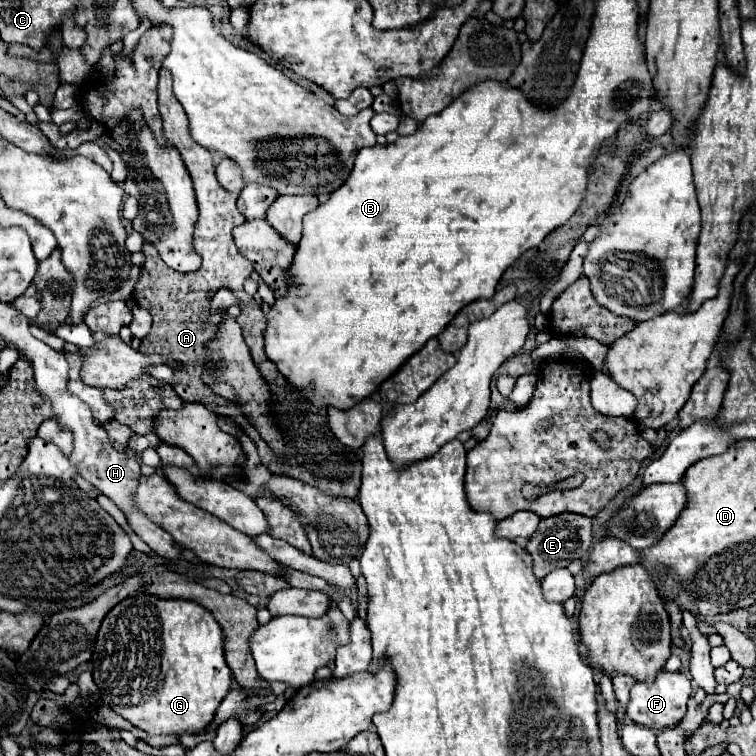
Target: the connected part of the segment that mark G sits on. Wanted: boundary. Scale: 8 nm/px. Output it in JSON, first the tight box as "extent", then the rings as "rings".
{"extent":[90,592,232,734],"rings":[[[148,592],[124,598],[106,614],[90,662],[102,702],[146,734],[202,734],[232,682],[224,660],[224,634],[212,612],[192,600],[160,598]]]}

